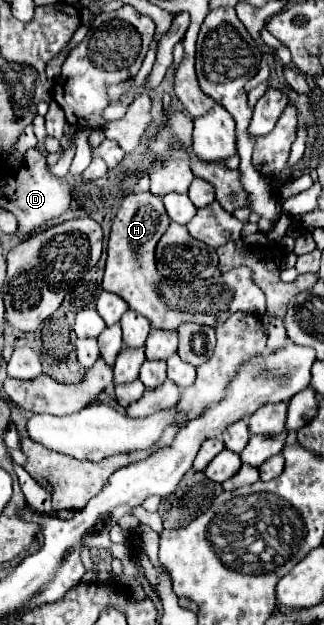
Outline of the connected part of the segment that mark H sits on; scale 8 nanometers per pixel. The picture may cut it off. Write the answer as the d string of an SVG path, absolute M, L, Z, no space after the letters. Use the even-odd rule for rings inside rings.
M151 193L127 195L111 225L107 267L101 287L105 291L123 297L133 311L149 319L151 327L167 331L175 331L181 323L199 323L217 327L237 311L255 315L265 313L265 295L253 283L251 271L247 267L237 267L211 279L193 283L173 281L159 275L155 265L155 247L161 235L167 231L169 223L171 221L165 213L161 197L155 197Z

